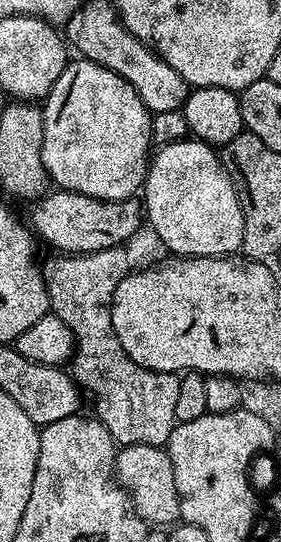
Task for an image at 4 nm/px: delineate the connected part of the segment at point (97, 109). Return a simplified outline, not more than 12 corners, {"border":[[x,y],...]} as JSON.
{"border":[[70,60],[43,101],[58,190],[128,201],[149,108],[115,71]]}

